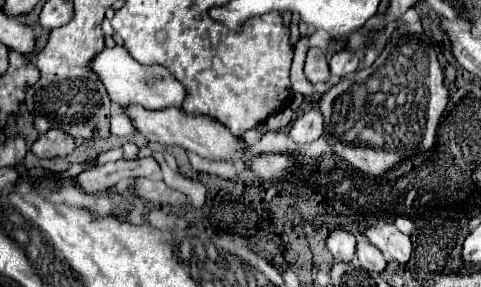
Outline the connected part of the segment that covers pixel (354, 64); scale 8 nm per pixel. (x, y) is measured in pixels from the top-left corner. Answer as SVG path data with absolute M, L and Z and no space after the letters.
M342 49L330 59L330 73L336 77L348 77L350 73L358 71L358 65L360 65L360 59L352 51Z

